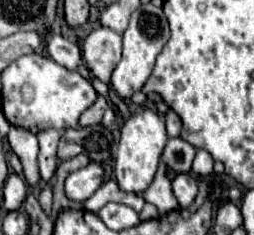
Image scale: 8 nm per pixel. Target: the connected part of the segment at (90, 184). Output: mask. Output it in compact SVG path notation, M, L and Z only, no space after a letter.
M91 161L87 167L73 171L67 179L65 179L65 195L73 201L87 201L103 183L103 167L101 163Z

